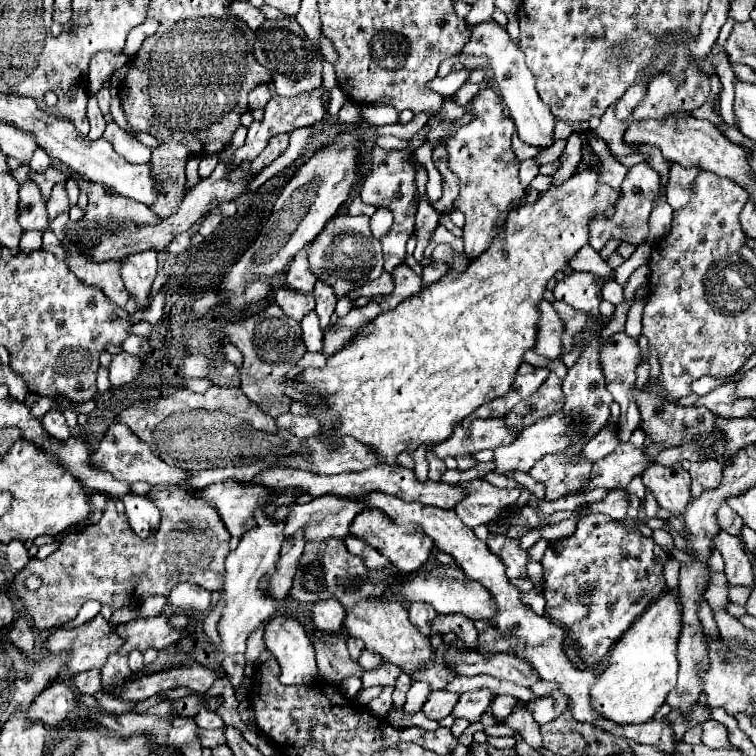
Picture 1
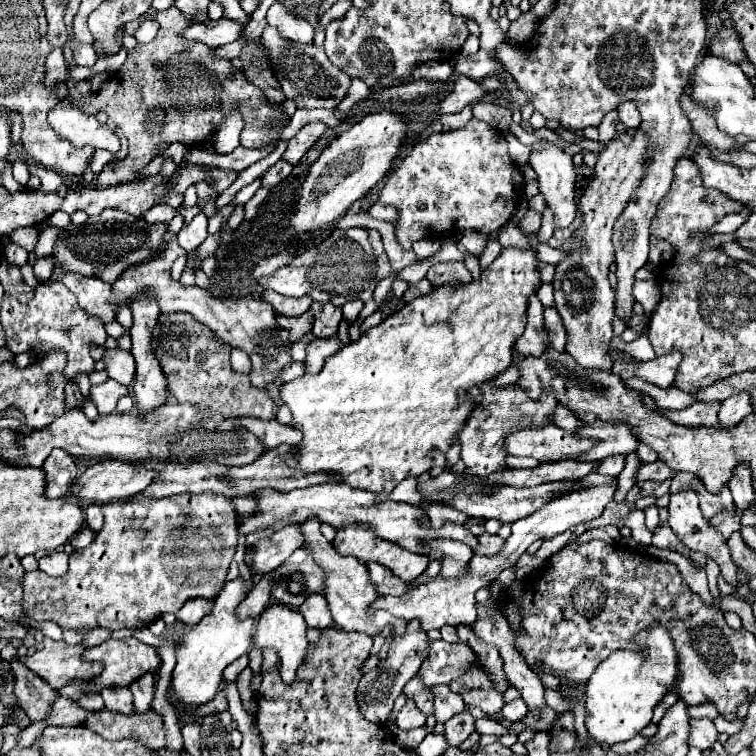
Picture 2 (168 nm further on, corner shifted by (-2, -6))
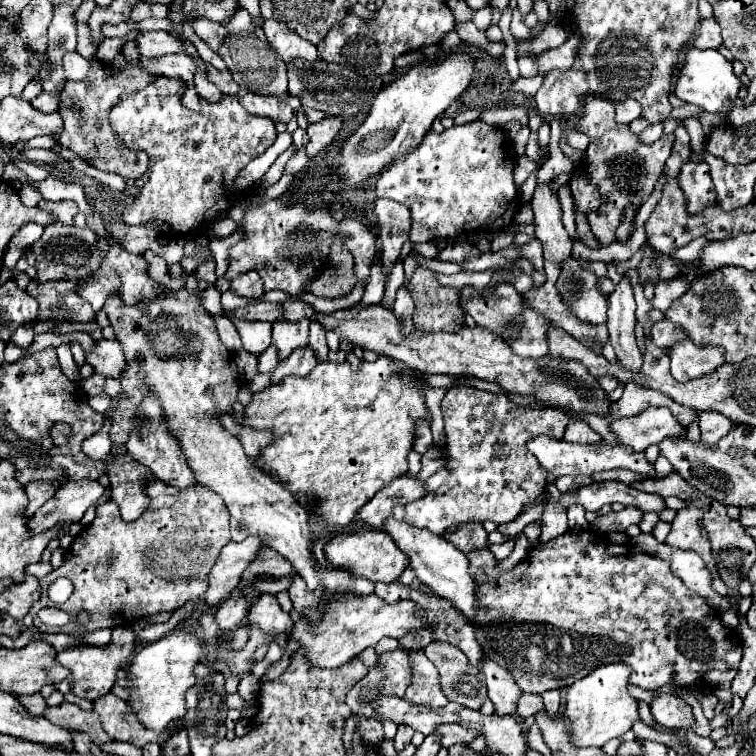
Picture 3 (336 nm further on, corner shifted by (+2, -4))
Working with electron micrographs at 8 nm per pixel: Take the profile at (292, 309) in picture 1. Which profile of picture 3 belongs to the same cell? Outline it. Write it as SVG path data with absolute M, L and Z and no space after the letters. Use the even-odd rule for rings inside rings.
M309 319L297 323L275 321L273 323L273 345L279 351L279 359L289 357L295 349L305 347L309 341Z

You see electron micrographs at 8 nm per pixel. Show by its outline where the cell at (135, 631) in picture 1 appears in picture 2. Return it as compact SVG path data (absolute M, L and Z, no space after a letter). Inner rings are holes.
M135 637L107 639L105 643L87 649L83 657L87 661L103 663L103 673L93 679L93 687L97 691L107 685L129 685L143 673L157 671L161 665L157 649Z

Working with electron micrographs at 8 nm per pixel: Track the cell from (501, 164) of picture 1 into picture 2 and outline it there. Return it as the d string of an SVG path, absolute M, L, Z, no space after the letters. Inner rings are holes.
M471 119L465 127L447 131L447 133L433 133L425 141L415 143L407 157L399 163L397 171L389 171L385 185L379 193L379 203L397 207L397 223L395 223L395 237L403 251L409 251L413 241L425 239L425 237L439 238L449 232L455 231L455 227L467 227L481 235L487 235L501 225L507 223L507 219L513 215L513 211L519 205L519 199L523 197L523 175L519 167L511 161L507 151L505 137L491 129L483 121Z

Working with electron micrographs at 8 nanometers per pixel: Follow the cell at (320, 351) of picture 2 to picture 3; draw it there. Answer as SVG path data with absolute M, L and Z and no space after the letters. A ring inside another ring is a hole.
M309 347L303 349L295 349L285 361L279 363L279 367L271 373L271 383L277 383L279 379L287 377L287 375L305 375L309 373L313 367L317 365L317 357L313 355L313 351Z

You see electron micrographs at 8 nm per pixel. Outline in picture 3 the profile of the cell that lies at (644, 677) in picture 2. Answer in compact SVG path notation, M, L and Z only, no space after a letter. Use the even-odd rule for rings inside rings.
M613 663L597 667L593 673L575 681L567 689L565 697L565 727L569 727L569 737L575 747L603 747L609 739L621 737L639 719L637 701L627 693L627 677L631 673L629 665Z

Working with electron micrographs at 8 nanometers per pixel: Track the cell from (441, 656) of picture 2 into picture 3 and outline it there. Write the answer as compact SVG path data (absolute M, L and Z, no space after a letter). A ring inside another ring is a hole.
M403 649L381 653L379 655L379 667L383 669L383 683L381 683L381 695L395 695L403 697L405 689L411 681L411 665L409 655Z

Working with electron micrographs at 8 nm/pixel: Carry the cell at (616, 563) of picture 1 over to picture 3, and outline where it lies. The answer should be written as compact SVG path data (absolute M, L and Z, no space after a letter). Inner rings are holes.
M585 529L585 531L567 531L547 543L539 543L537 547L533 547L527 555L525 561L521 561L519 565L515 565L509 571L499 571L497 567L497 559L493 557L493 553L485 547L485 549L475 549L473 553L467 553L469 559L469 571L471 577L475 581L475 593L477 593L477 617L469 619L469 623L475 627L475 637L477 643L481 645L483 653L487 657L493 657L493 661L497 661L497 665L509 669L509 673L513 673L513 679L517 681L517 685L521 687L523 693L545 693L549 689L567 689L573 681L589 675L593 669L607 665L607 663L625 663L631 667L631 675L629 675L629 683L637 685L641 689L659 689L661 685L667 683L675 683L679 687L697 687L697 685L723 685L729 687L737 669L739 669L739 661L741 661L741 643L735 637L735 633L731 629L727 629L721 619L719 613L705 605L705 599L699 597L697 593L693 593L691 589L685 587L685 583L673 575L673 571L669 569L669 561L663 561L659 557L635 551L635 549L627 549L625 545L611 545L607 537L603 537L599 531L593 529ZM483 569L485 571L485 581L477 583L475 579L475 571Z

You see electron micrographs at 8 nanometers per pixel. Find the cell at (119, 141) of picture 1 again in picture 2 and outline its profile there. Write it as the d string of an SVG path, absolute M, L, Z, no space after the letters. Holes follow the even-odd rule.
M61 101L49 111L49 125L75 147L91 145L97 149L107 149L111 153L119 151L117 135L95 119L95 115L85 115L77 105Z

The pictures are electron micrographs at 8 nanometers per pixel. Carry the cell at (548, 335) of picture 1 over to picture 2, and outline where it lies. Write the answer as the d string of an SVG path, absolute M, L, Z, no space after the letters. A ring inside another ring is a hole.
M537 295L529 297L529 313L527 313L527 325L523 337L517 339L517 351L525 357L537 357L547 349L547 331L543 325L543 305L537 299Z

